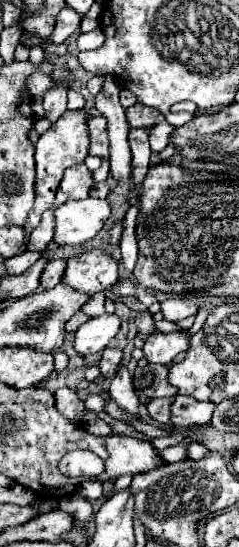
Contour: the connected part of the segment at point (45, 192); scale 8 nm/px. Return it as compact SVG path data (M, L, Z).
M66 111L36 143L36 203L34 209L28 215L26 221L26 237L30 231L40 223L40 217L46 209L52 207L54 203L54 193L58 189L58 183L68 167L84 163L88 157L88 127L86 127L86 111Z

